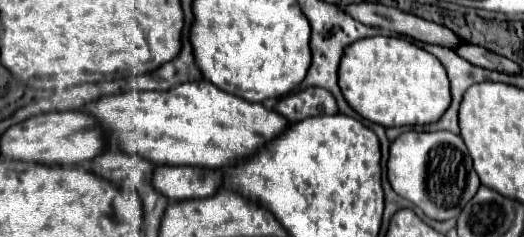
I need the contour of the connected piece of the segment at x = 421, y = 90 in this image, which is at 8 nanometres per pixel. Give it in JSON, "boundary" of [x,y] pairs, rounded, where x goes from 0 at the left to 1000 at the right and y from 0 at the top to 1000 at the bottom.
{"boundary":[[[702,156],[660,198],[645,359],[672,460],[733,536],[821,527],[859,451],[859,342],[844,266],[805,198],[760,156]]]}

